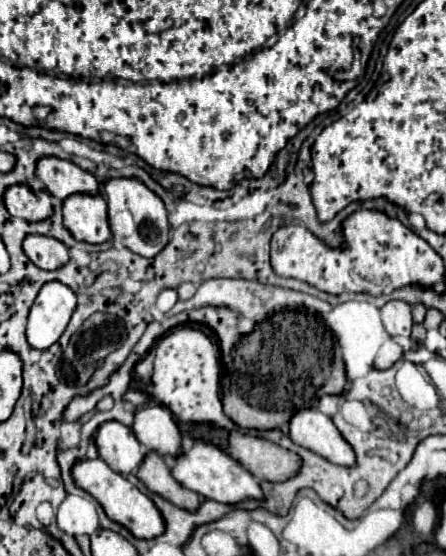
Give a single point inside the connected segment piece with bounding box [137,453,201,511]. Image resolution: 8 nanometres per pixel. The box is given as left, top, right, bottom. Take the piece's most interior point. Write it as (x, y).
(154, 472)

